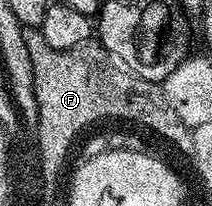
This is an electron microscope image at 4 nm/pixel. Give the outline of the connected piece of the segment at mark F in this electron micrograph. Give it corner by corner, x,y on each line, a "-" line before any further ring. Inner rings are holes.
24,27
23,28
23,36
25,37
25,49
29,49
29,62
32,65
32,77
33,77
33,89
35,90
36,101
37,101
37,121
38,126
41,129
41,149
49,149
49,159
47,159
47,163
55,163
59,157
68,158
70,154
70,147
78,135
79,130
82,127
87,127
90,123
95,123
98,119
119,119
115,121
126,121
131,125
138,125
141,127
148,127
149,129
158,129
161,133
167,133
167,137
171,137
173,141
177,141
187,153
193,153
194,150
194,142
193,142
193,129
189,128
185,125
185,121
181,121
181,117
177,117
177,113
173,113
173,109
169,109
169,105
165,101
165,97
163,96
162,86
158,83
150,83
149,81
145,81
141,76
134,75
133,72
127,70
126,67
120,65
116,60
111,58
111,54
106,51
98,41
88,41
86,43
82,43
81,45
77,45
73,49
65,49
64,51
58,51
57,49
53,49
53,45
49,45
49,41
45,41
45,37
41,34
38,27

